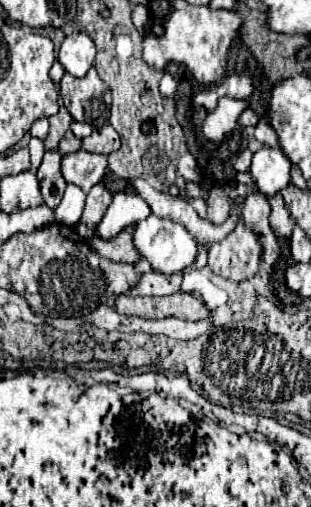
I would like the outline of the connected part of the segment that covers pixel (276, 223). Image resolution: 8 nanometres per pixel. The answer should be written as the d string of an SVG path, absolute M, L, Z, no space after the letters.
M275 194L275 196L269 196L267 200L269 200L269 204L271 204L271 216L269 216L271 230L275 232L277 238L289 240L295 222L291 220L291 216L289 216L285 204L283 204L283 198L281 198L279 194Z

